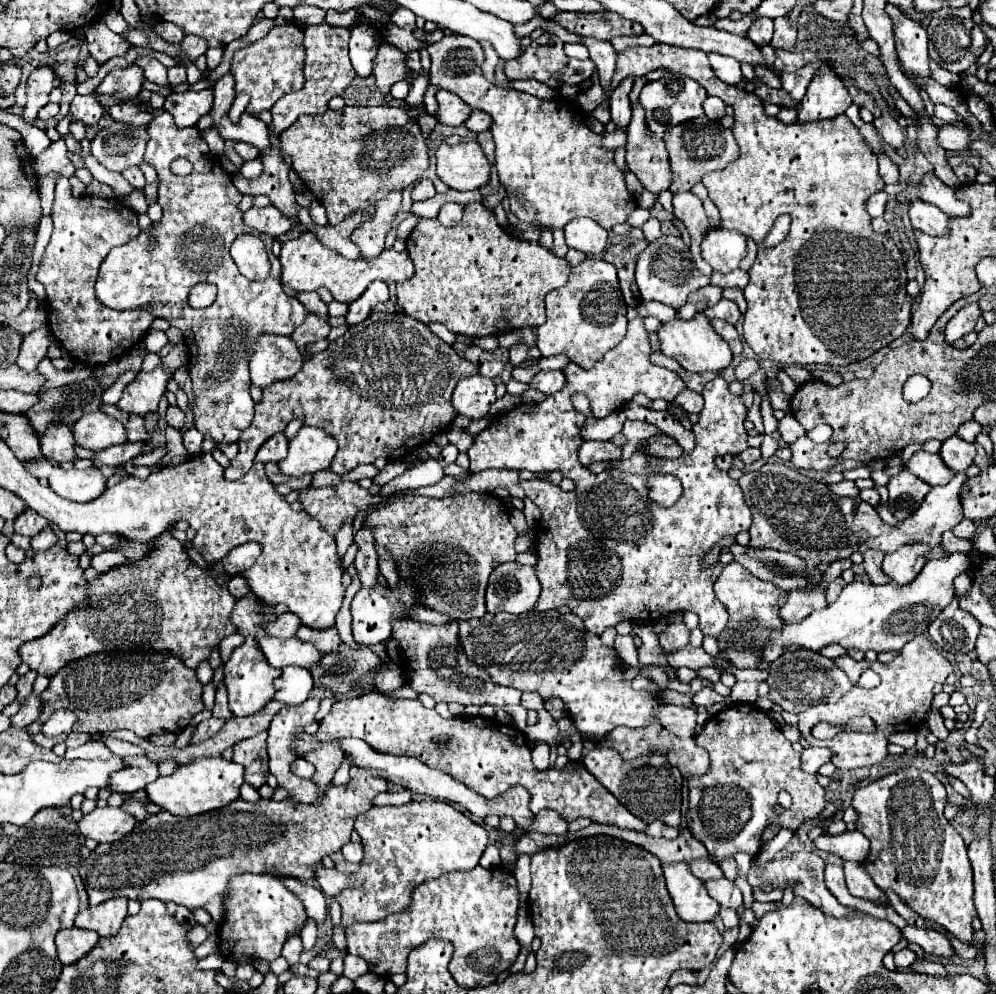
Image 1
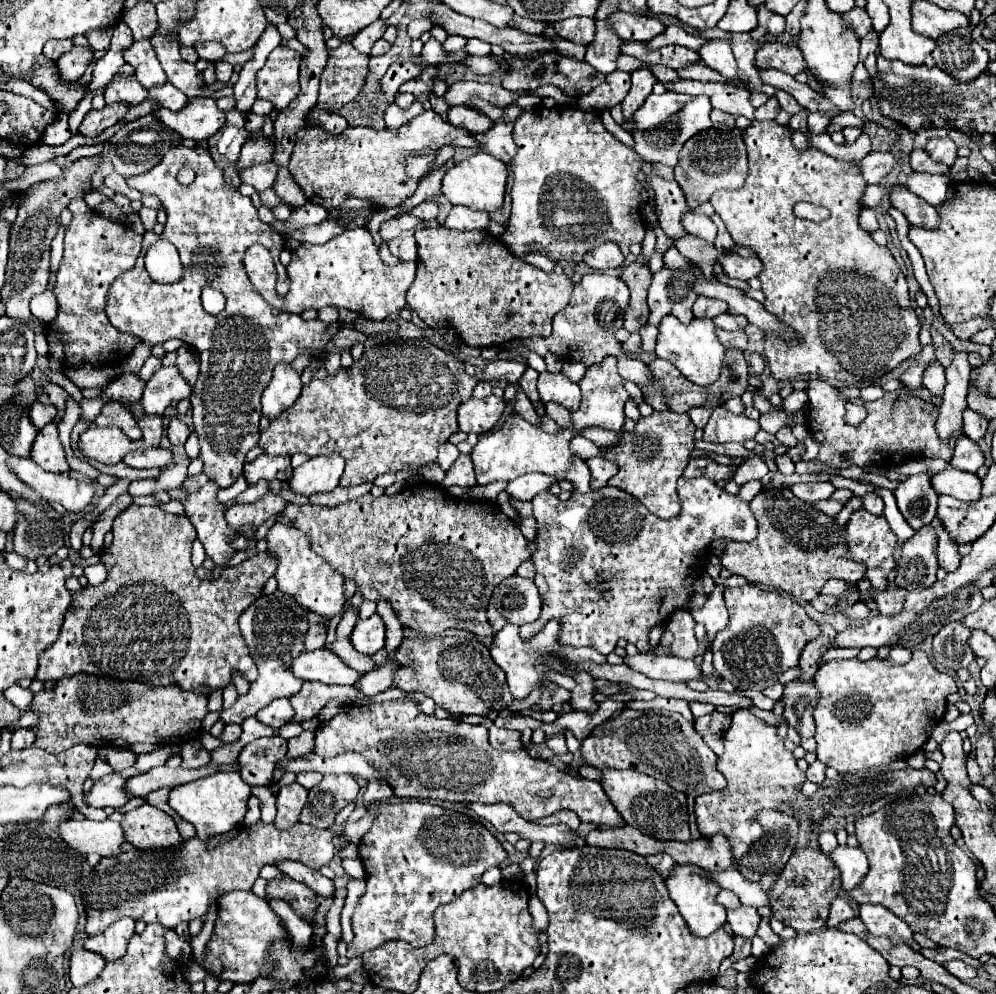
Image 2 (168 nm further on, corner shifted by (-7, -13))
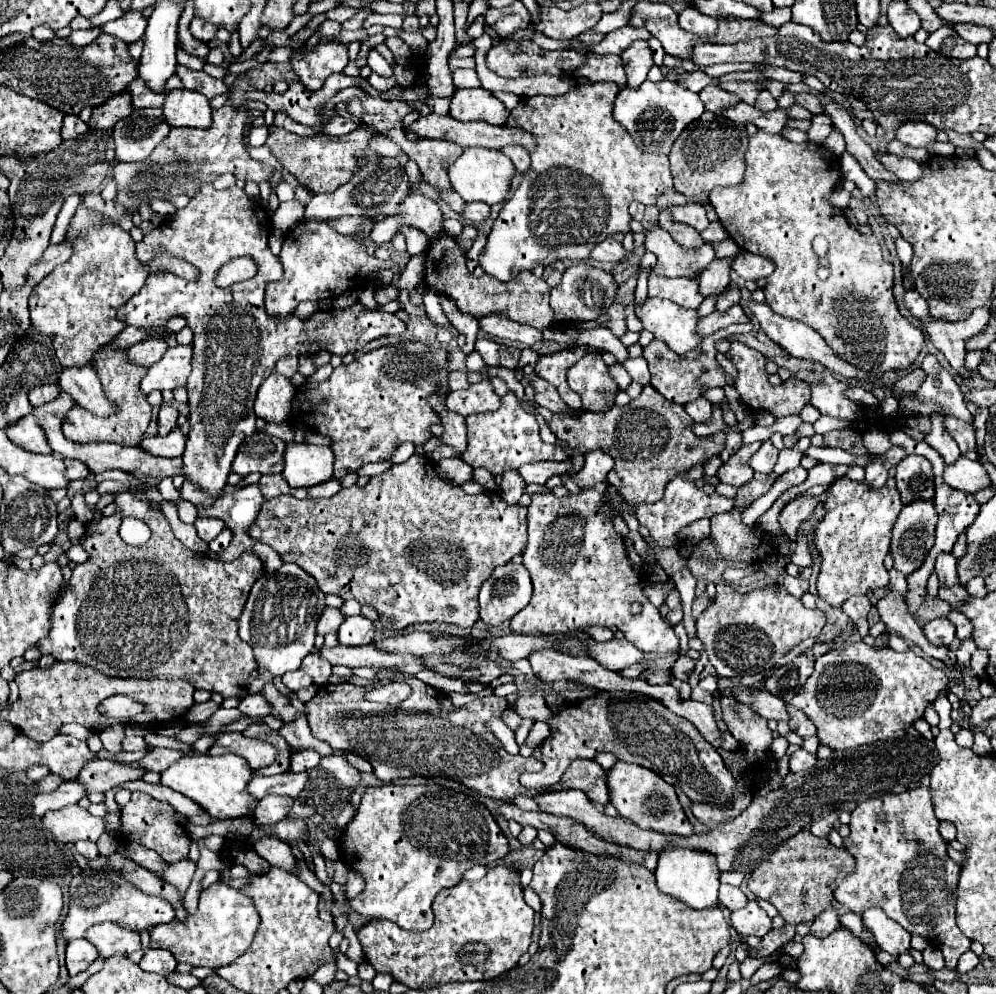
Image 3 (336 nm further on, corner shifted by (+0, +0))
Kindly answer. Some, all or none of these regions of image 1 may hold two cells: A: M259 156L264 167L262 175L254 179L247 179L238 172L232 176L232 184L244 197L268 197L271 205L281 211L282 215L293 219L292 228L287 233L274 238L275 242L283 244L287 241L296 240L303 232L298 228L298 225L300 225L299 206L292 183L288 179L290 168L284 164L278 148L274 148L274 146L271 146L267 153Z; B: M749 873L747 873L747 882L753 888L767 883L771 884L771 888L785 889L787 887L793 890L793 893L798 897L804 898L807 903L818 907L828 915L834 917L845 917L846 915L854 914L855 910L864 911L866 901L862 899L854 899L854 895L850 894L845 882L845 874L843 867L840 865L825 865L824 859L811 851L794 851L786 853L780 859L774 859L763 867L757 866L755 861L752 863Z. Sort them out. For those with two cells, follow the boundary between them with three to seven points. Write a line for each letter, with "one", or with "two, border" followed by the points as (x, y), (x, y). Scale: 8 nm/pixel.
A: one
B: two, border (825, 865), (825, 886), (842, 904), (854, 910)

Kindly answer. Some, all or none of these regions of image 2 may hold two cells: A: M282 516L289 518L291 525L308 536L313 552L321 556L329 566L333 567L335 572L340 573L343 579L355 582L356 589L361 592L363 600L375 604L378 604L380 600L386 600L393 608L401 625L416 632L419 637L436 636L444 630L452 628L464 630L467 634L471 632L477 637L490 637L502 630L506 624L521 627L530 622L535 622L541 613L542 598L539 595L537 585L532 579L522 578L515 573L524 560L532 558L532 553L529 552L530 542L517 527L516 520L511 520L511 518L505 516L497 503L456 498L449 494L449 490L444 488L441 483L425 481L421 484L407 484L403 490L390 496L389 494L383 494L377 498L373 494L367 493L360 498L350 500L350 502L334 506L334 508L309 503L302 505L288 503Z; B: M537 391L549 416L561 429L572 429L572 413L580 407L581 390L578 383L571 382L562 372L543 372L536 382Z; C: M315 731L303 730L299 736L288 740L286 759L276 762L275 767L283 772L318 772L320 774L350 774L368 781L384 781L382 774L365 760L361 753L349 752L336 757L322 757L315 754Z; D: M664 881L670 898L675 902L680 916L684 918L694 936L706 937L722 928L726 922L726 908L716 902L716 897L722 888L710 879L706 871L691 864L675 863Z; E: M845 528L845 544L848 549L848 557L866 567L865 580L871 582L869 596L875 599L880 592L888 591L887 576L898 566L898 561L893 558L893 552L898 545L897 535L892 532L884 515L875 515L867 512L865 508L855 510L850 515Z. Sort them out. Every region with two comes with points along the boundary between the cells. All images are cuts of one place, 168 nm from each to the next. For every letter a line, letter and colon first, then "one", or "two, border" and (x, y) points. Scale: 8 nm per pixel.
A: two, border (515, 573), (502, 580), (492, 590), (488, 599), (486, 617), (493, 633)
B: two, border (544, 404), (549, 401), (556, 401), (571, 413)
C: two, border (313, 751), (311, 750), (306, 754), (286, 759)
D: one
E: one

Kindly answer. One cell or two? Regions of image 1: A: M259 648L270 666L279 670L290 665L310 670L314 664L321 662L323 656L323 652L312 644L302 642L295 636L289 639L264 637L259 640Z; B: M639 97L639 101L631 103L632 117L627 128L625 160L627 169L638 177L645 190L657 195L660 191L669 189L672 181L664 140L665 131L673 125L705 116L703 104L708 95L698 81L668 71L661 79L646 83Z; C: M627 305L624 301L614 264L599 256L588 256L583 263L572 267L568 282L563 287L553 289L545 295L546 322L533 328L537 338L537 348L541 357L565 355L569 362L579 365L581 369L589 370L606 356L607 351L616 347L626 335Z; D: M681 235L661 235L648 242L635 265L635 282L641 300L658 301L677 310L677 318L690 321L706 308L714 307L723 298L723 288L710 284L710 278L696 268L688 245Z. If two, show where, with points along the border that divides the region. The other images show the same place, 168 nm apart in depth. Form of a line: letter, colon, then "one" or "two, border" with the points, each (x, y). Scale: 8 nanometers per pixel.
A: one
B: two, border (639, 101), (650, 132), (655, 137), (663, 139)
C: one
D: two, border (709, 284), (705, 284), (692, 291), (677, 310)

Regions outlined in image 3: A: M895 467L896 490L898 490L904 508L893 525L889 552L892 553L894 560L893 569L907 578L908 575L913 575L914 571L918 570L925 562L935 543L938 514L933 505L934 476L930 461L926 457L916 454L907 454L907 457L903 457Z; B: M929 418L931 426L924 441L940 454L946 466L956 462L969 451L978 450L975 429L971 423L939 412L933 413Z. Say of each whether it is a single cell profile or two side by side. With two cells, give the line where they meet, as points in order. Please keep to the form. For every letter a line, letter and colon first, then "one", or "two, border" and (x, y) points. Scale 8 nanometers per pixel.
A: two, border (932, 500), (917, 499), (904, 506)
B: two, border (945, 416), (945, 428), (952, 436), (961, 455)

